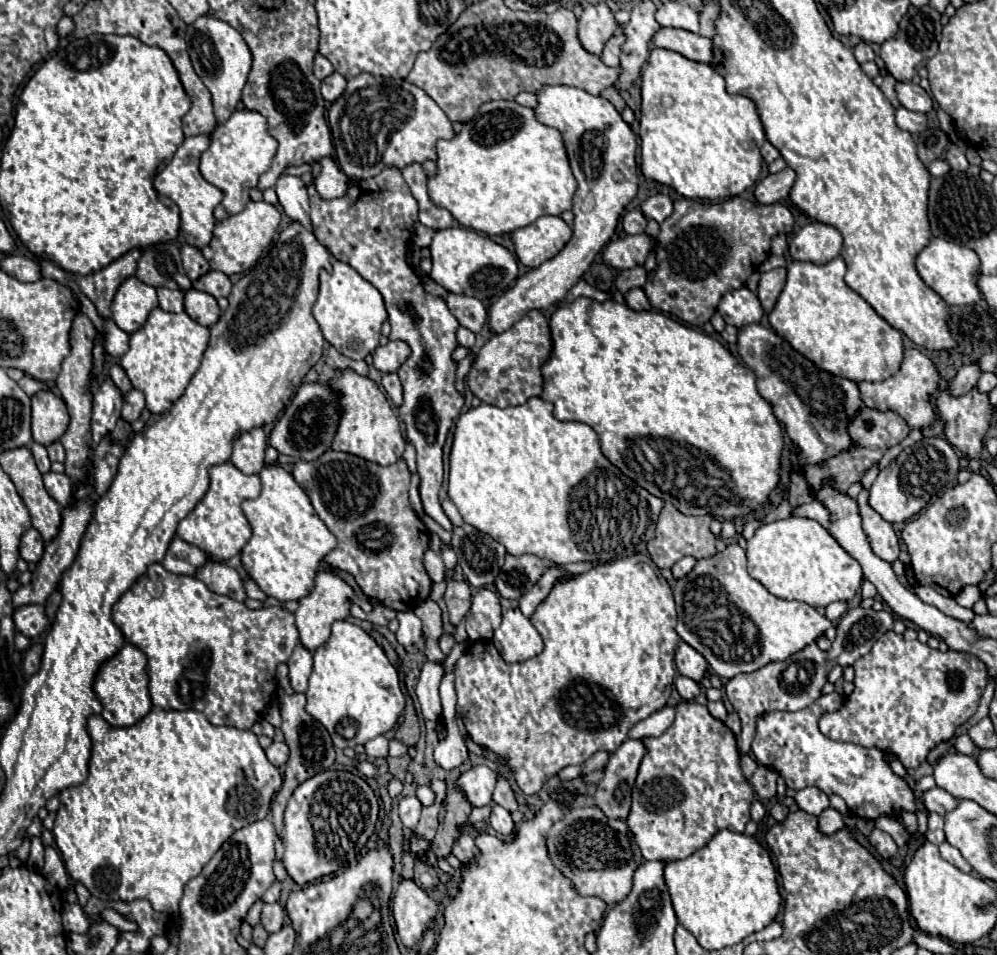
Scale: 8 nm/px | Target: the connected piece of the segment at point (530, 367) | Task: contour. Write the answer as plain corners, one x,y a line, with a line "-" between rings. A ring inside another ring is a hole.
529,310
513,328
499,336
491,336
481,348
469,370
469,388
485,404
499,408
517,406
531,396
539,396
543,390
541,366
551,354
551,330
549,320
539,310
-
507,392
507,394
505,394

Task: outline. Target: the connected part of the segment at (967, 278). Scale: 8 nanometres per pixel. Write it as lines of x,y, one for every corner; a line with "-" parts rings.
931,238
929,244
917,254
915,268
923,282
937,292
945,304
949,306
963,306
963,304
975,304
981,300
981,292
977,288
977,270
979,270
979,258
973,250
965,246
957,246
953,242
947,242
943,238

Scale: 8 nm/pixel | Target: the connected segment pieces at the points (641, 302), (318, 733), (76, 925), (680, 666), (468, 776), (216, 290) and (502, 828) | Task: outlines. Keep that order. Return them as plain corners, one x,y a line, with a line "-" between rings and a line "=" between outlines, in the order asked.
631,288
627,294
625,294
625,302
629,308
633,310
651,310
649,306
649,300
645,296
645,292
641,288
=
280,687
277,694
277,702
281,708
281,716
283,716
281,730
285,734
285,744
289,746
289,760
287,760
285,772
283,772
283,786
271,802
271,816
273,816
273,826
277,830
277,836
279,836
279,840
283,840
283,810
285,810
287,800
291,798
293,790
299,784
303,784
305,780
313,778
319,772
329,770
335,764
335,746
331,742
329,732
325,730
325,726
321,722
317,722
311,714
305,712
305,694
285,694
=
67,904
63,908
63,926
67,932
85,934
91,928
91,922
79,904
=
679,642
677,650
675,650
675,666
679,670
679,674
701,682
701,678
707,672
707,660
695,650
691,648
687,642
=
485,764
473,766
471,770
463,772
461,778
457,780
457,784
467,794
467,800
471,802
471,806
487,806
487,804
491,804
493,802
491,794
493,794
495,782
497,782
495,772
=
211,270
203,278
199,278
193,286
197,290
203,290
203,292
215,296
215,298
221,298
221,296
229,296
233,284
231,284
231,280
229,280
227,274
217,272
217,270
=
493,804
491,816
489,816
489,824
491,824
499,834
503,834
503,836
511,834
513,828
515,828
515,824
513,824
513,820
511,820
511,814
509,814
505,808
501,808
499,804

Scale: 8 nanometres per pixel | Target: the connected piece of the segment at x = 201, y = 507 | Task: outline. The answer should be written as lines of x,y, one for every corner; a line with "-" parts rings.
231,462
211,466
209,480
211,480
211,486
209,486
207,494
193,508
193,512
179,522
177,536
189,544
195,544
197,548
201,548
211,560
225,562
225,560
233,558
235,554
239,554
241,548
251,538
251,526
249,526
245,514
241,512
241,502
249,500
249,498
257,498
259,490
261,490
261,482
259,482
257,474
251,474
251,476
243,474

